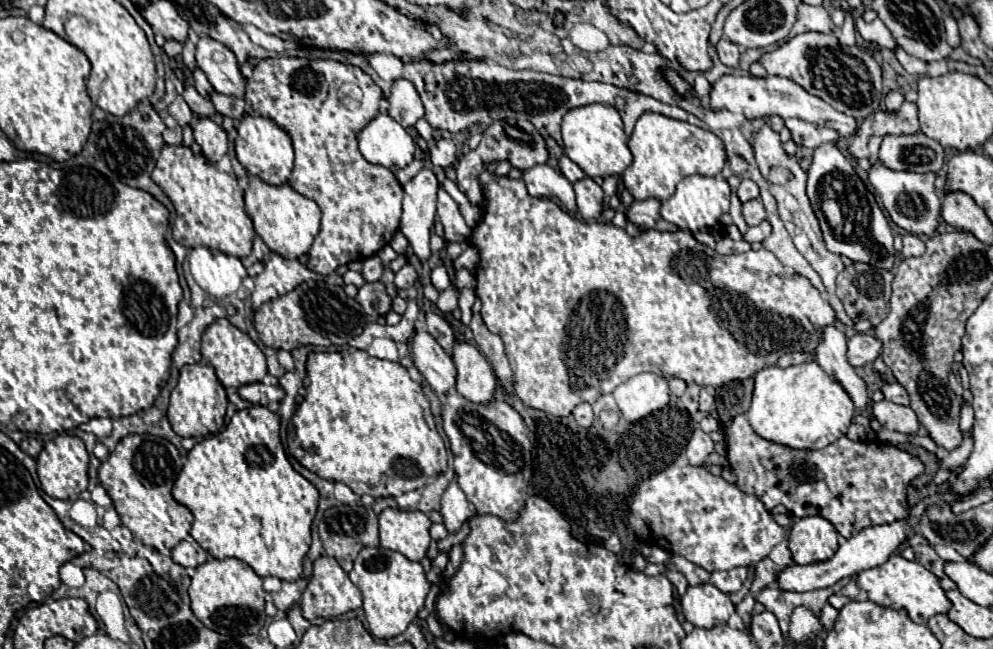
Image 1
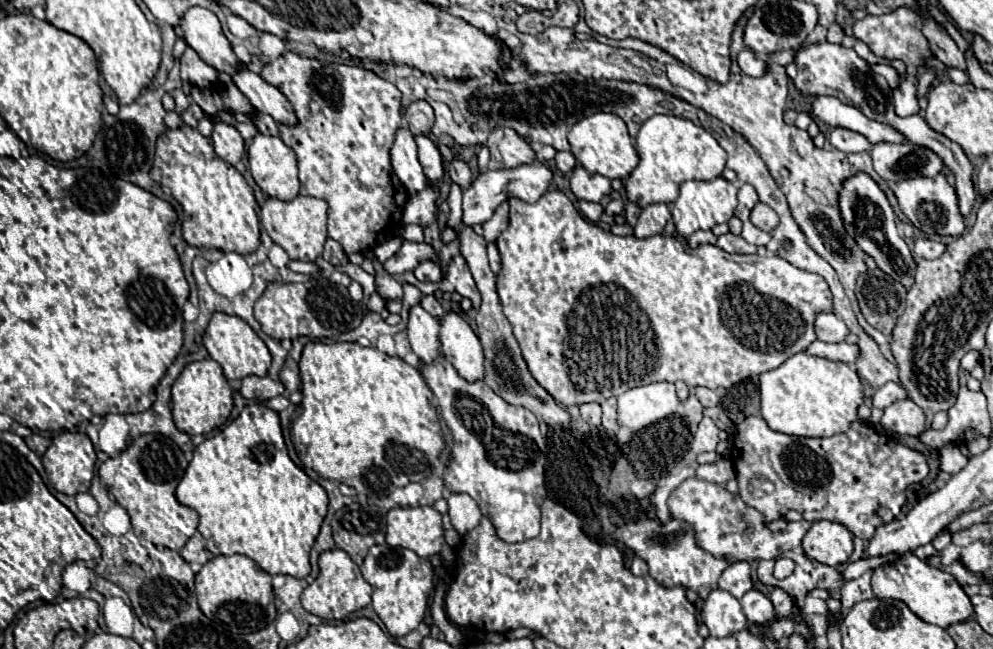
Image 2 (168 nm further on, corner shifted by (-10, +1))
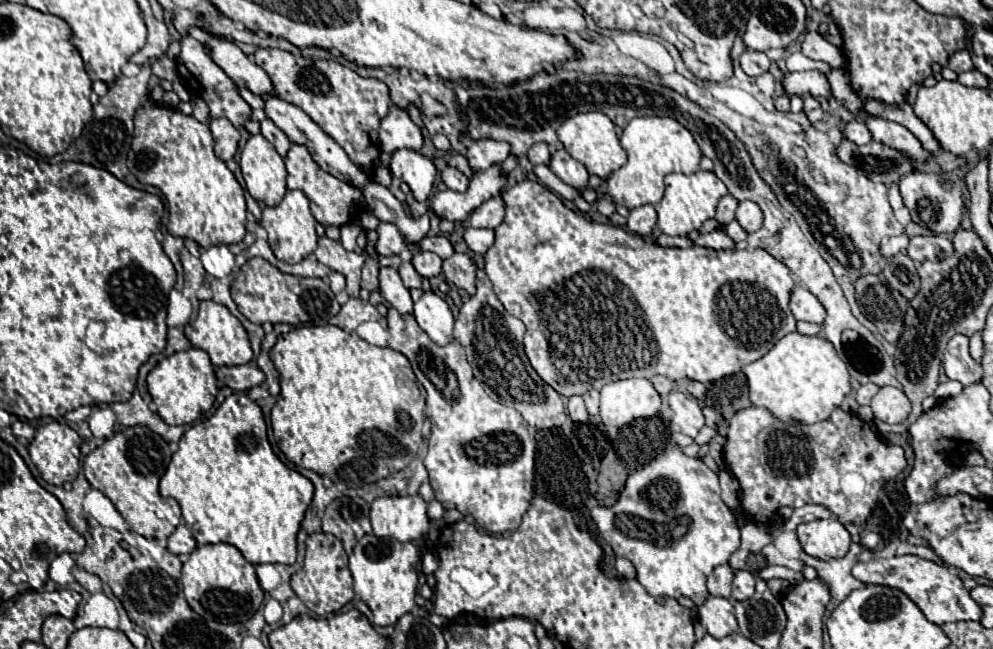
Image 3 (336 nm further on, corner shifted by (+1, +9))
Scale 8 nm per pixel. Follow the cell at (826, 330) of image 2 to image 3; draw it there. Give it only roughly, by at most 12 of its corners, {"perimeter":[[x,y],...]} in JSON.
{"perimeter":[[800,284],[790,292],[796,320],[824,322],[824,306]]}

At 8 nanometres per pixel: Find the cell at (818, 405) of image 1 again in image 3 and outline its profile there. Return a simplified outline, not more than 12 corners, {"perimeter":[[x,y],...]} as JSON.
{"perimeter":[[800,332],[746,364],[752,404],[826,420],[850,392],[834,346]]}

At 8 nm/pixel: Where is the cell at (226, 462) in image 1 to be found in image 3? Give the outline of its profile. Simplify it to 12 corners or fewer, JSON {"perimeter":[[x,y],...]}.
{"perimeter":[[234,392],[184,432],[160,494],[200,546],[294,564],[308,478]]}

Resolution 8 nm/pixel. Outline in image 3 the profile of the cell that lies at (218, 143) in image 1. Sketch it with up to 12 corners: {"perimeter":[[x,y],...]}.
{"perimeter":[[228,118],[210,120],[214,152],[228,162],[238,150],[240,132]]}

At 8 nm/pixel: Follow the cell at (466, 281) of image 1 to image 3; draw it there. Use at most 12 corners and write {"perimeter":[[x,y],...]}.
{"perimeter":[[478,268],[454,338],[490,398],[538,430],[568,420],[530,366],[526,326]]}

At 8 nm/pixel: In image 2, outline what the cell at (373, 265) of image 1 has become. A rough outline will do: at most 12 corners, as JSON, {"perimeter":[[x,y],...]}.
{"perimeter":[[429,244],[405,246],[383,268],[395,276],[415,270],[421,260],[437,260]]}

